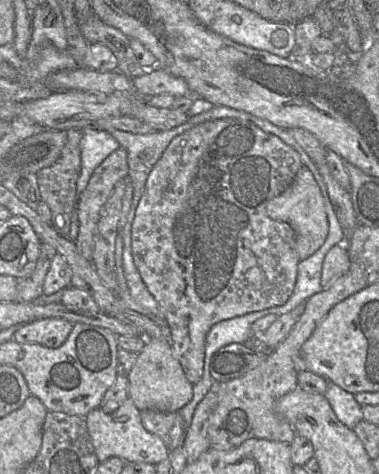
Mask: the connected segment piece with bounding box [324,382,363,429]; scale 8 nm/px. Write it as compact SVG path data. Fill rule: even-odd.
M328 383L324 396L338 420L350 429L363 419L361 405L352 393L334 383Z

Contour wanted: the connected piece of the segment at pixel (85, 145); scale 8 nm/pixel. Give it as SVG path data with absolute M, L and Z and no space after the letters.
M94 127L83 129L80 143L81 172L77 180L78 200L79 195L87 187L94 170L119 147L119 142L108 131Z

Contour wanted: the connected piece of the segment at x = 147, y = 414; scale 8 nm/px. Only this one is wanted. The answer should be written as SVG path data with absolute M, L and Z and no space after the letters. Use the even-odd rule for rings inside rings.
M153 409L140 411L144 428L161 438L171 451L183 445L186 430L182 417L177 412L163 412Z

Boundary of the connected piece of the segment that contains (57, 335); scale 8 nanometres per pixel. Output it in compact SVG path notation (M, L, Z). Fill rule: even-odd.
M62 318L40 319L20 326L14 332L13 340L58 348L66 341L73 326L74 324Z

